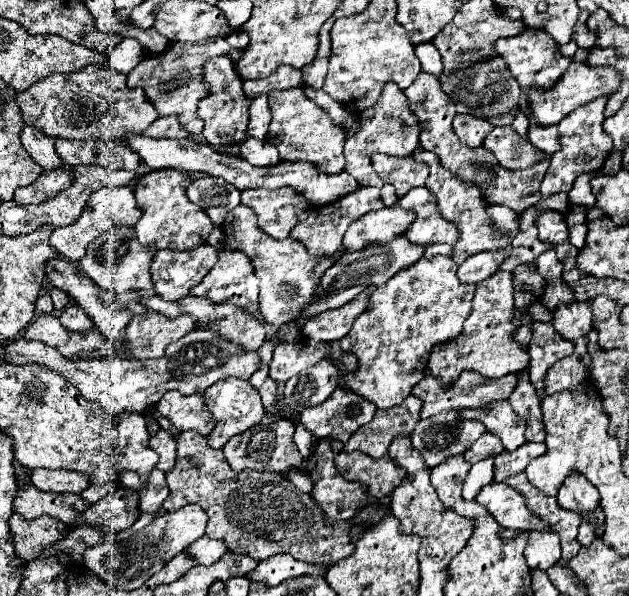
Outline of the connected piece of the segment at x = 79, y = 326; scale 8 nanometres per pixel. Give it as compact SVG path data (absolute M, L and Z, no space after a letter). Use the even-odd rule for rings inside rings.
M72 304L72 306L64 308L64 312L60 314L60 324L68 332L88 332L88 330L94 328L92 318L78 304Z

